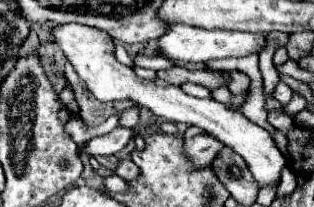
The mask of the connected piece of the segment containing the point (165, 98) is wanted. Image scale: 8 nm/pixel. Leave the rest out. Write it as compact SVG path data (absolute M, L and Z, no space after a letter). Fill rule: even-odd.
M64 24L64 26L58 26L56 30L52 30L52 38L54 38L54 44L58 44L64 50L64 54L70 60L70 64L74 66L76 74L86 82L88 90L100 102L132 100L134 104L150 110L152 114L156 114L168 122L176 122L176 124L182 122L182 124L198 126L198 128L206 130L208 134L212 134L214 138L218 138L222 144L230 146L236 154L240 154L246 160L254 180L258 182L258 188L274 186L280 182L280 174L282 174L282 168L286 166L286 158L276 148L272 136L264 128L252 124L242 112L234 112L234 110L222 106L220 102L214 102L212 98L200 100L200 98L188 96L178 86L172 86L160 78L154 78L154 80L138 78L132 68L128 68L116 60L114 42L102 30L82 26L82 24Z

